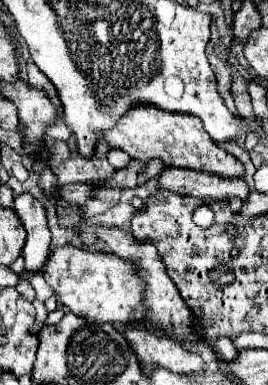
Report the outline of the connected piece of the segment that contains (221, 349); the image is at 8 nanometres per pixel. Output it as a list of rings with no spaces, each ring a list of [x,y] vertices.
[[[218,338],[212,348],[214,348],[214,354],[218,354],[218,358],[224,358],[224,360],[232,360],[238,354],[234,344],[230,344],[230,338]]]

